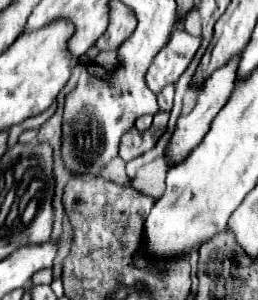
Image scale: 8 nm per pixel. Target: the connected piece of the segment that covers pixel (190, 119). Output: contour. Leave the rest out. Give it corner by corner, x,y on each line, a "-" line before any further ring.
240,54
232,56
222,68
214,70
212,76
204,82
202,90
198,92
198,100
196,100
194,110
192,110
190,114
182,114
182,116
178,118
178,124
176,124
174,136
172,136
172,140
170,140
170,144
168,144
168,150
166,150
166,158
168,158
172,164
176,164
178,160
182,160
182,158
186,156
188,150
196,148
196,146
200,144
202,136
210,130
210,122
212,122
214,116
222,110
222,106
228,102
228,98
230,98
230,94
232,94
232,88
234,88
234,82
236,82
236,70
238,70
238,64
240,64

